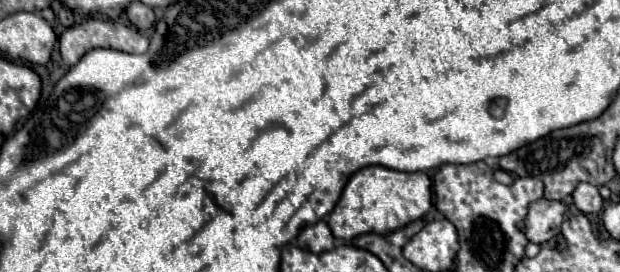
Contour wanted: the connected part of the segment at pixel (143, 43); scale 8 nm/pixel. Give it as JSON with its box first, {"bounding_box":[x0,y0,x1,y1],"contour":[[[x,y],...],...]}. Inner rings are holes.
{"bounding_box":[59,18,149,66],"contour":[[[95,18],[75,24],[59,36],[61,58],[67,66],[75,66],[79,58],[93,48],[113,48],[129,54],[143,54],[149,48],[149,40],[131,26]]]}

